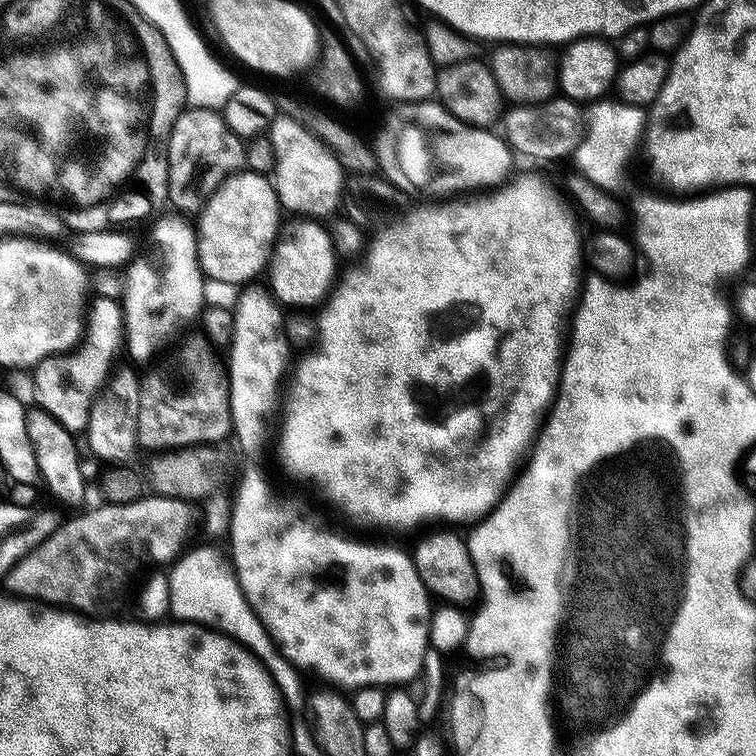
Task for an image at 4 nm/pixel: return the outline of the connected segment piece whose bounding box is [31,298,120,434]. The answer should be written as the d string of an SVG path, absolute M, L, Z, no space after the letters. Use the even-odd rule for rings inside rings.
M96 298L91 301L90 311L86 320L91 327L91 340L83 351L80 358L72 358L69 354L57 354L47 356L42 363L36 365L31 373L32 380L36 383L35 403L43 412L50 414L66 430L74 434L80 434L87 429L93 404L97 402L92 396L92 392L101 395L101 391L96 389L96 384L100 383L100 376L110 376L112 364L116 357L112 352L118 346L117 312L120 306L117 301L110 298Z

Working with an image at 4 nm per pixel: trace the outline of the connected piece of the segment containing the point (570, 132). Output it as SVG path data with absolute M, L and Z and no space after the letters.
M553 98L543 100L541 104L512 104L502 112L502 135L508 142L513 153L533 156L536 160L560 160L563 156L571 157L576 150L576 144L582 135L582 108L575 100Z

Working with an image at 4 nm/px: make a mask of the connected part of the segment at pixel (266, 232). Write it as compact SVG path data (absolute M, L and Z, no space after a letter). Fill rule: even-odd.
M249 170L235 172L220 184L218 190L209 198L198 213L195 221L196 256L200 259L200 269L209 281L217 280L220 284L240 284L248 286L253 283L256 275L267 269L272 249L276 247L278 233L281 231L280 216L282 209L276 198L273 181L267 175L260 175Z

